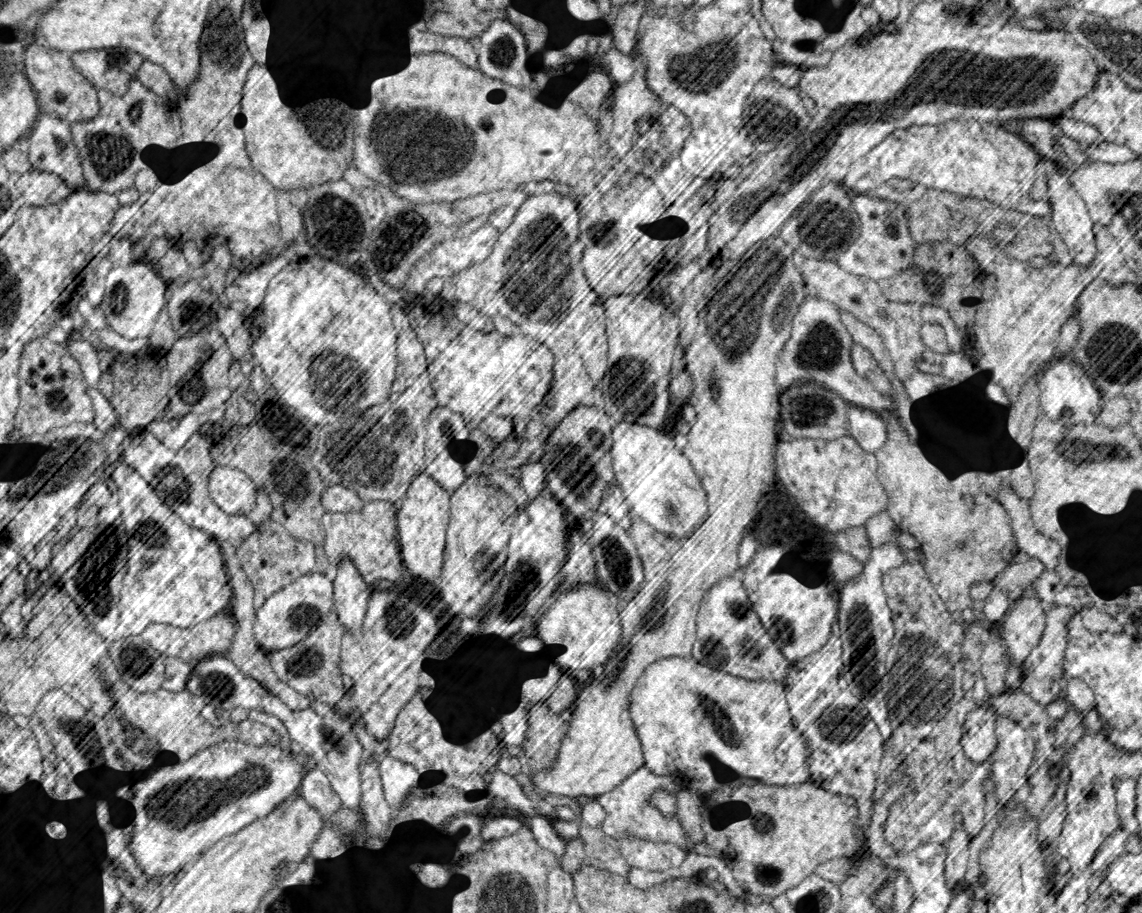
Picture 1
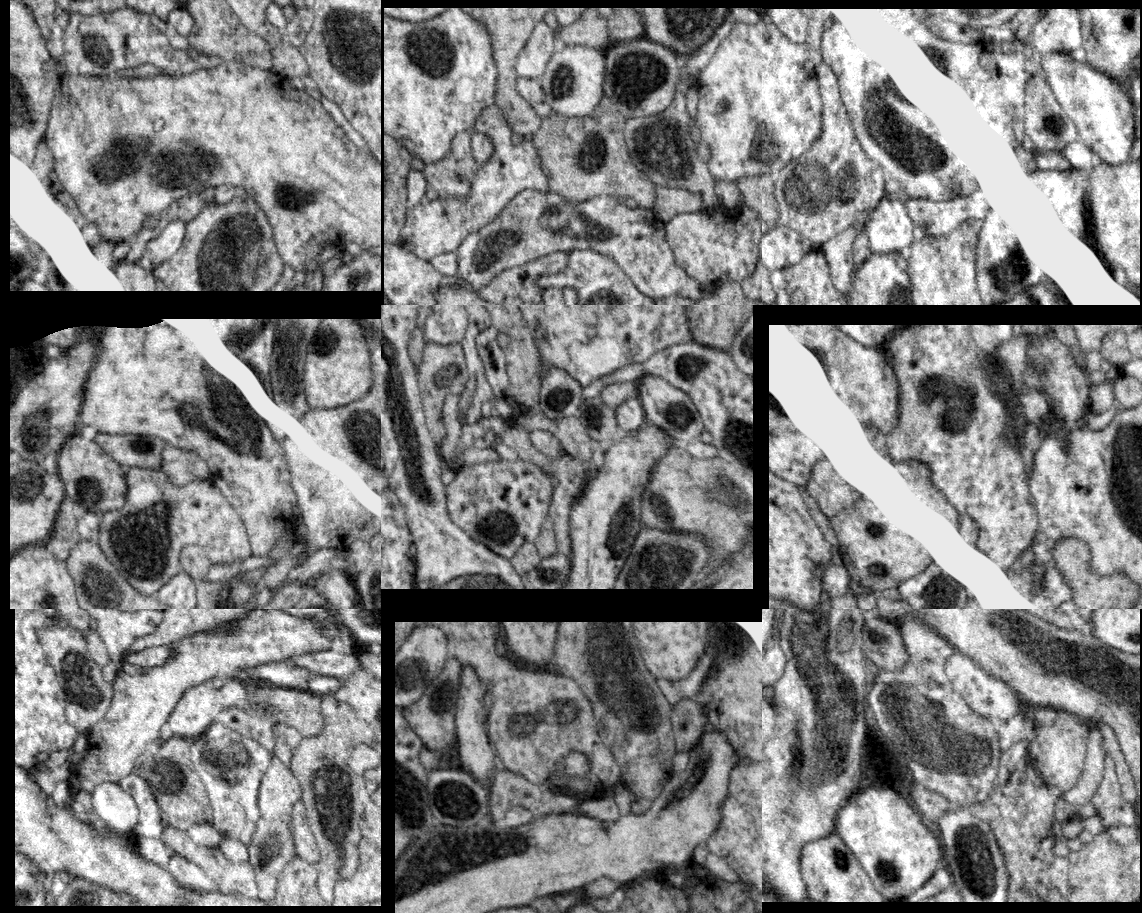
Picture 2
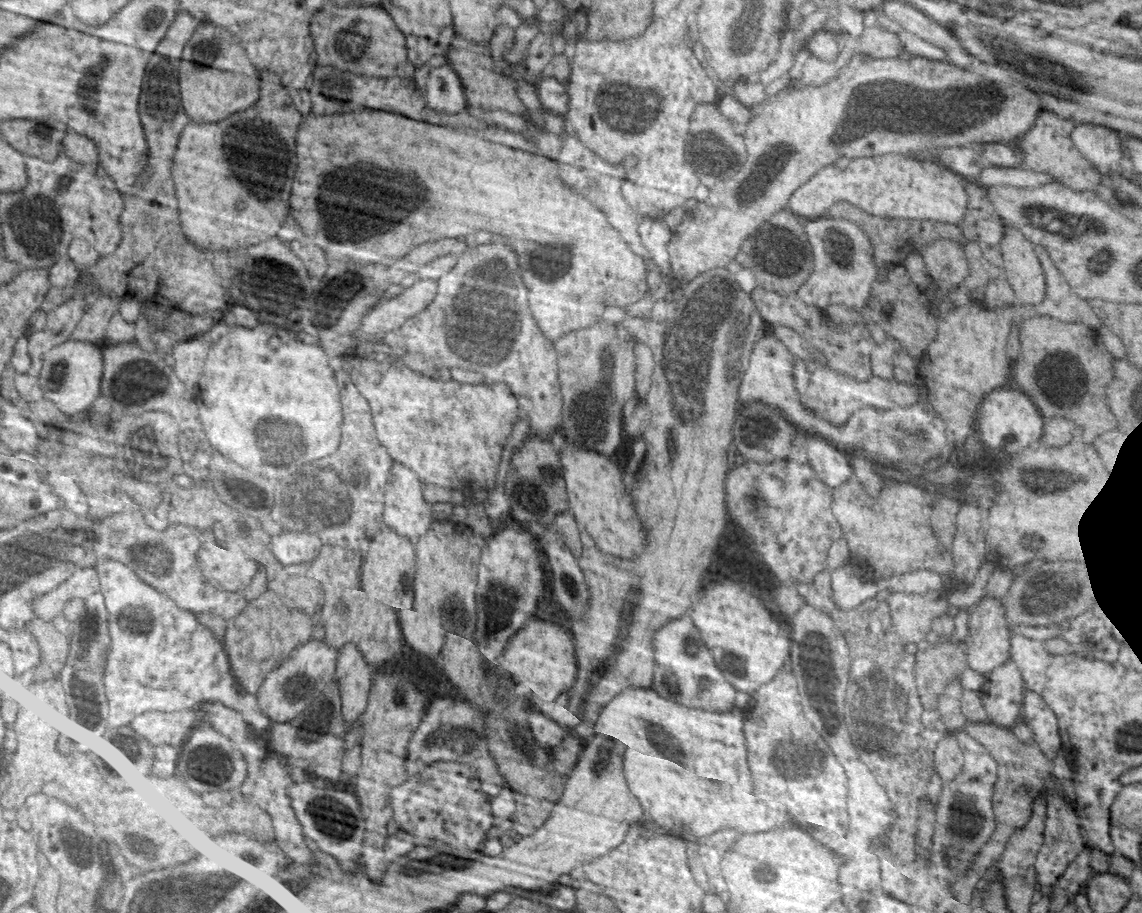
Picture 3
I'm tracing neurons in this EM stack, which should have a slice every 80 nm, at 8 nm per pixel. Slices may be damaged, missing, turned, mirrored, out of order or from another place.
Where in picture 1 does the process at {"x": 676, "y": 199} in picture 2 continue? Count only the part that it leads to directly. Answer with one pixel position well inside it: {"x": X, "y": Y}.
{"x": 296, "y": 490}

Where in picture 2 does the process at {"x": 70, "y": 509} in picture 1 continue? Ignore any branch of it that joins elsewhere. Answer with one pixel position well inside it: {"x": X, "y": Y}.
{"x": 535, "y": 223}

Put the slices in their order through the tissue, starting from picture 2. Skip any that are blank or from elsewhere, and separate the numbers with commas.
2, 3, 1

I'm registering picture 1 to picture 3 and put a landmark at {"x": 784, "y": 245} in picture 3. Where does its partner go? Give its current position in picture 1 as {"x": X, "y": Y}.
{"x": 833, "y": 214}

